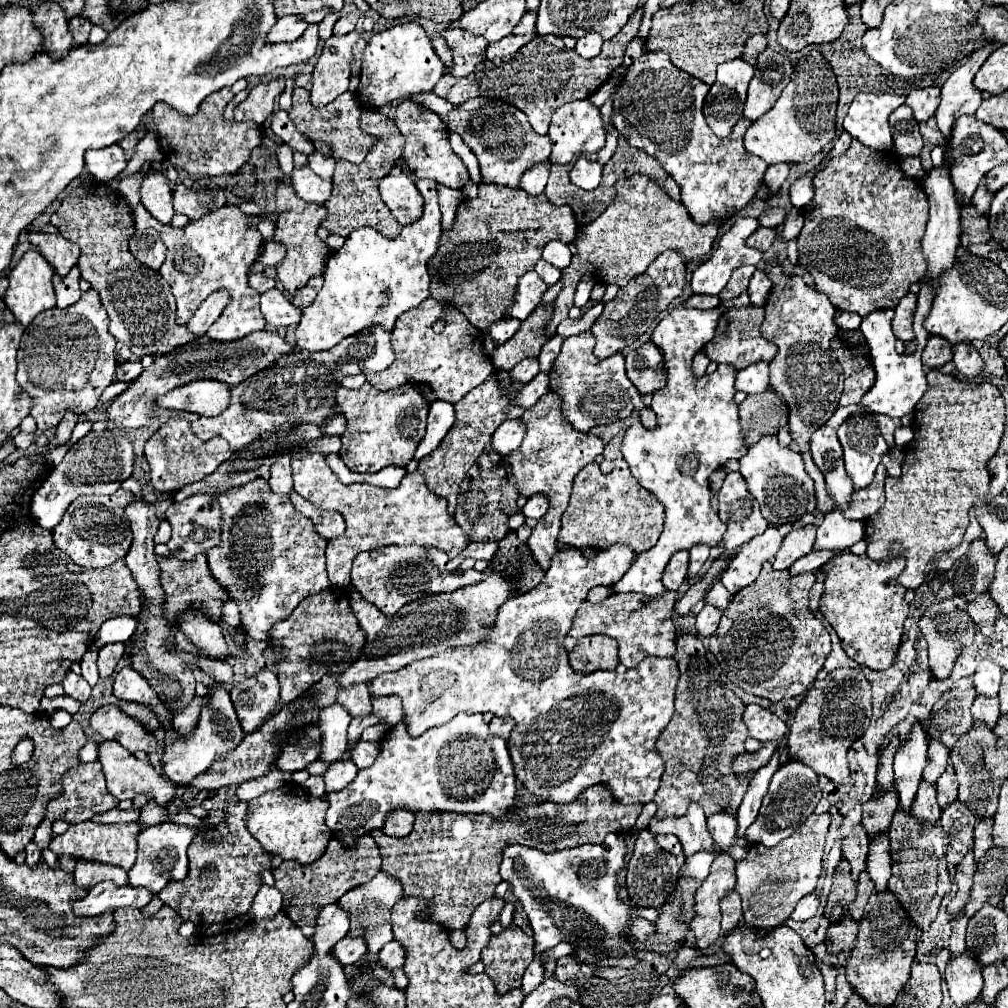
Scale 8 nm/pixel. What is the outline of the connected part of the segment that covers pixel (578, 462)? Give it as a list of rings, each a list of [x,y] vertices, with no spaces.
[[[554,391],[546,393],[544,397],[540,397],[540,401],[532,409],[524,411],[520,421],[526,427],[524,441],[516,451],[506,455],[506,463],[510,463],[510,467],[512,467],[512,475],[516,479],[520,495],[524,495],[524,497],[530,497],[534,493],[548,495],[550,507],[548,507],[546,515],[542,519],[538,519],[538,523],[532,529],[532,535],[528,539],[528,545],[530,545],[534,559],[546,571],[550,567],[552,557],[558,553],[560,517],[568,507],[572,481],[584,465],[592,463],[598,455],[602,455],[604,443],[596,435],[576,431],[572,427],[572,423],[568,423],[564,419],[562,401],[560,401],[560,397],[556,397]]]

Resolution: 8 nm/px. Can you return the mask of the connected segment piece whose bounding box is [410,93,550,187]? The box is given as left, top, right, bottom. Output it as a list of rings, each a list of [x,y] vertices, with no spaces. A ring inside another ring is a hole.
[[[434,93],[412,95],[410,99],[434,111],[438,117],[442,117],[450,131],[458,133],[464,139],[464,143],[480,161],[482,183],[498,187],[518,187],[524,171],[528,171],[532,165],[548,161],[550,157],[550,137],[538,135],[530,127],[526,115],[520,109],[508,105],[506,101],[476,97],[462,105],[452,105],[450,101],[440,99]]]

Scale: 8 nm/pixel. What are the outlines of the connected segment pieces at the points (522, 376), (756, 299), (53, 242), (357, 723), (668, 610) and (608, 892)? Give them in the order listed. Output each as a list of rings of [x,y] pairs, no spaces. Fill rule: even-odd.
[[[524,359],[524,361],[520,361],[512,371],[510,371],[510,375],[512,375],[512,379],[514,381],[520,381],[520,383],[528,383],[530,379],[534,379],[536,375],[538,375],[538,359]]]
[[[756,271],[750,279],[748,285],[748,295],[750,295],[750,303],[752,305],[764,305],[768,299],[768,293],[772,289],[772,281],[768,279],[768,275],[764,271]]]
[[[28,231],[28,241],[46,257],[58,275],[68,275],[80,257],[78,245],[66,241],[60,233],[50,235],[42,231]]]
[[[374,715],[352,719],[352,723],[350,723],[350,727],[348,727],[348,749],[354,745],[354,741],[360,739],[362,731],[364,731],[368,725],[374,725],[374,723],[382,723],[382,721],[380,721],[378,717],[374,717]]]
[[[666,591],[662,597],[648,597],[642,593],[612,593],[602,603],[590,603],[584,601],[580,609],[576,611],[574,625],[570,633],[566,635],[566,649],[572,651],[576,647],[576,641],[584,635],[604,633],[608,637],[614,637],[620,645],[620,663],[630,667],[636,667],[642,659],[654,655],[654,657],[674,657],[676,653],[676,627],[672,621],[672,609],[676,603],[676,591]]]
[[[608,833],[608,837],[598,845],[580,845],[554,853],[542,853],[532,847],[510,843],[502,849],[500,875],[514,887],[516,899],[524,905],[536,941],[536,959],[522,975],[520,991],[524,991],[524,995],[542,983],[542,963],[538,959],[540,953],[562,941],[568,941],[576,949],[578,959],[586,961],[586,965],[594,965],[596,961],[600,961],[600,965],[624,969],[634,969],[638,965],[634,947],[636,939],[628,935],[632,925],[630,907],[620,901],[618,895],[618,873],[624,867],[626,853],[626,841],[616,833]],[[618,949],[624,953],[604,957],[604,953]]]

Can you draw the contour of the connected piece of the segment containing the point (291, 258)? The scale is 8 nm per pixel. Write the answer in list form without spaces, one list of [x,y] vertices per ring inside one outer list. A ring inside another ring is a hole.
[[[280,183],[278,191],[276,191],[276,209],[278,209],[276,211],[278,221],[276,221],[274,241],[282,243],[286,247],[284,261],[276,265],[278,281],[282,283],[282,287],[288,295],[296,295],[296,291],[300,291],[312,275],[324,273],[324,265],[330,255],[330,247],[322,239],[318,239],[316,229],[326,219],[326,209],[316,203],[306,203],[302,199],[298,199],[294,189],[284,183]]]

